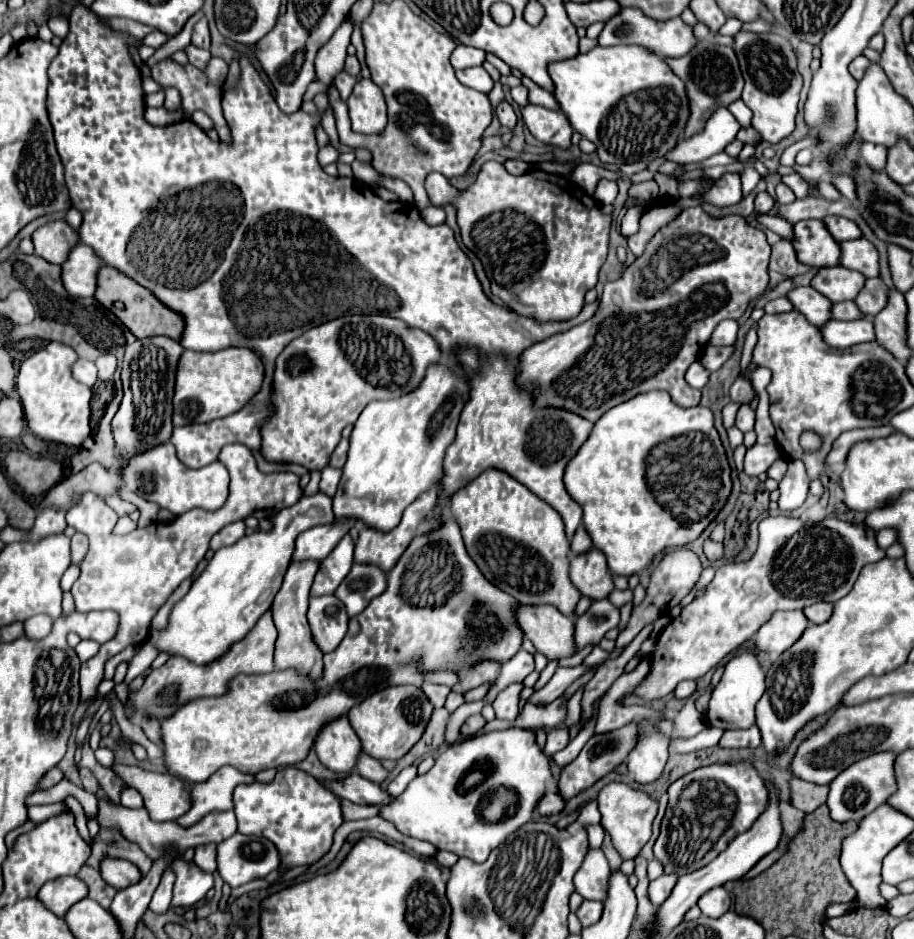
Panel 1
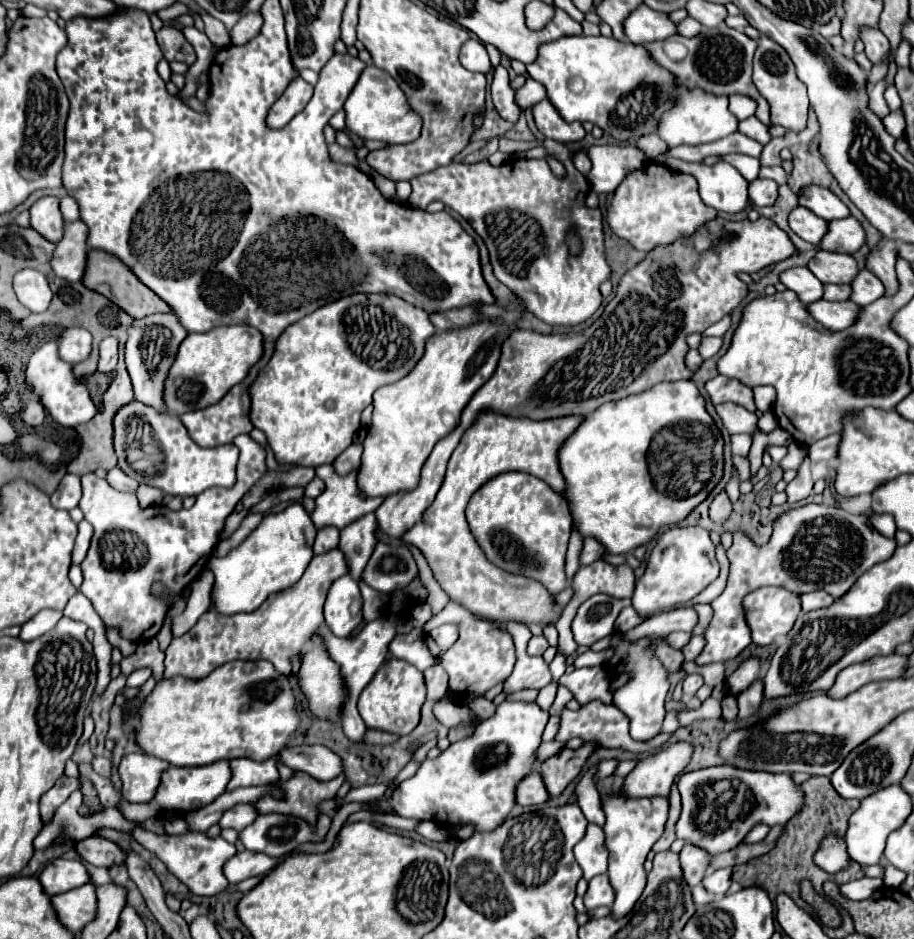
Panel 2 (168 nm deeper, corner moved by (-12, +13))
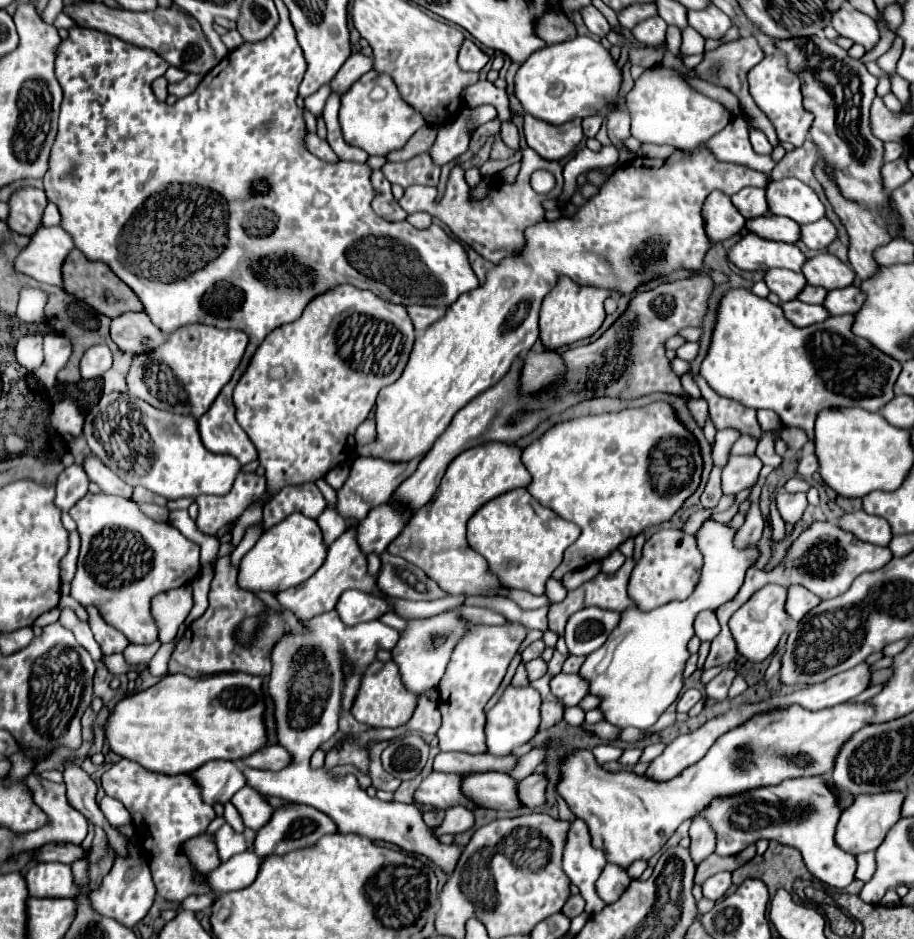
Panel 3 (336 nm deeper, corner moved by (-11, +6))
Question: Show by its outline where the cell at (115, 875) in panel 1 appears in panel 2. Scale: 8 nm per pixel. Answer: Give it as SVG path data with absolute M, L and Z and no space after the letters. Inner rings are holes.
M91 836L91 838L79 840L75 848L81 854L81 858L93 866L105 866L105 868L111 868L115 864L121 866L125 864L125 858L127 858L127 854L119 844L103 836Z

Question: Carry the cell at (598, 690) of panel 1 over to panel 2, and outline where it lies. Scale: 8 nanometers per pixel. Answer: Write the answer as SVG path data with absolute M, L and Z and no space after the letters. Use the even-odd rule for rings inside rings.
M591 700L591 702L583 704L577 712L571 712L567 708L561 712L561 728L559 728L557 740L571 740L571 738L585 738L585 742L599 740L599 744L605 748L623 748L633 754L641 754L641 752L661 748L663 744L669 742L671 734L659 734L659 738L653 738L651 742L637 742L629 734L627 716L619 708L615 708L615 704L603 704L601 700Z

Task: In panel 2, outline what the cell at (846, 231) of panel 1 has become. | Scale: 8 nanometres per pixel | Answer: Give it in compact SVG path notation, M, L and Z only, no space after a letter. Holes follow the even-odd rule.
M807 186L801 190L799 194L799 204L803 204L805 208L813 210L815 214L819 214L825 220L841 220L847 218L851 212L849 208L827 188L821 186Z

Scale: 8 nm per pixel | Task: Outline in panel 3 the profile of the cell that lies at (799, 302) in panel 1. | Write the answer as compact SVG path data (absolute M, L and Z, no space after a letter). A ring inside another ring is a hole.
M770 269L764 273L764 283L766 287L780 297L780 301L790 301L796 299L798 289L806 285L806 279L802 273L786 271L786 269Z

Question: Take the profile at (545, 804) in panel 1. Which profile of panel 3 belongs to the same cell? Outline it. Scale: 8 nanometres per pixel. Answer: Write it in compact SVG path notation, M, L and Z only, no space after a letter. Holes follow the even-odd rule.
M468 773L462 777L460 791L470 797L476 807L496 809L496 811L516 811L522 809L516 795L516 781L506 773Z

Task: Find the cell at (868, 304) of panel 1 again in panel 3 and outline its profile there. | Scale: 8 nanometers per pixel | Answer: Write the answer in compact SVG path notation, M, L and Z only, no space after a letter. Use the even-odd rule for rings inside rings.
M850 285L844 289L832 289L828 291L826 299L824 299L824 309L832 315L844 315L844 313L856 313L862 307L864 301L864 293L860 293L858 287Z

